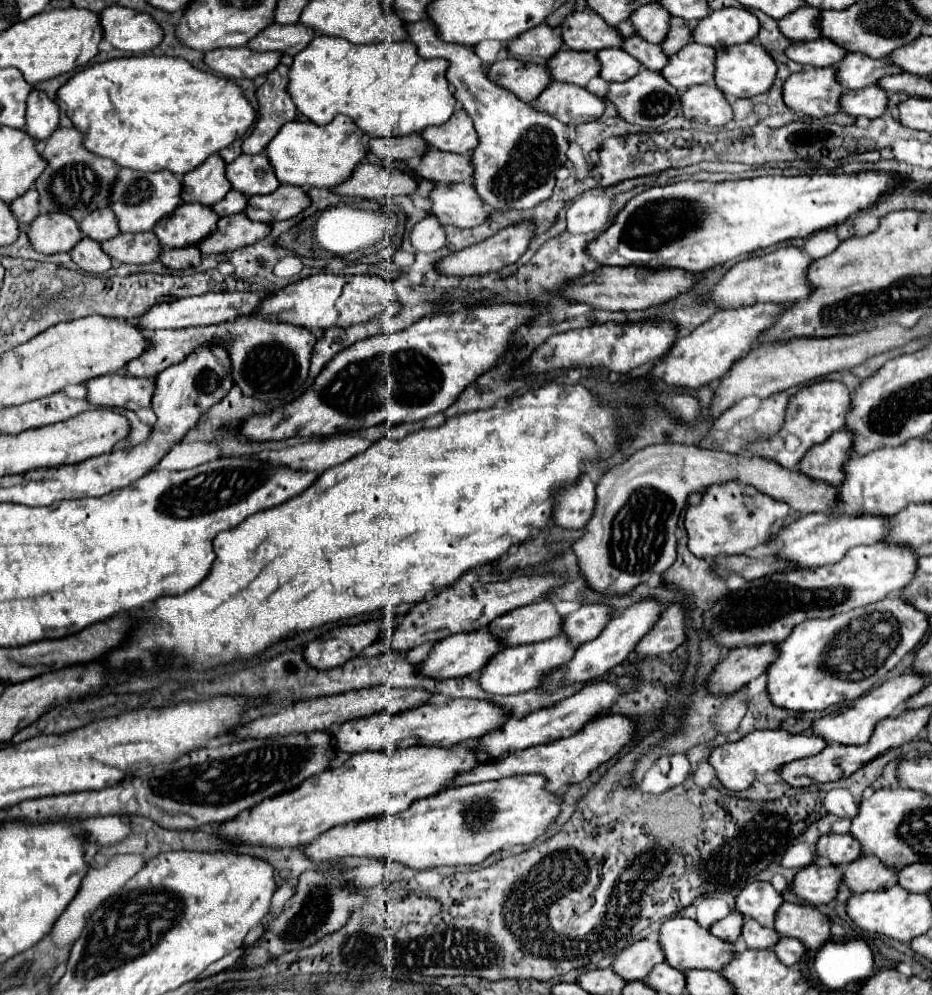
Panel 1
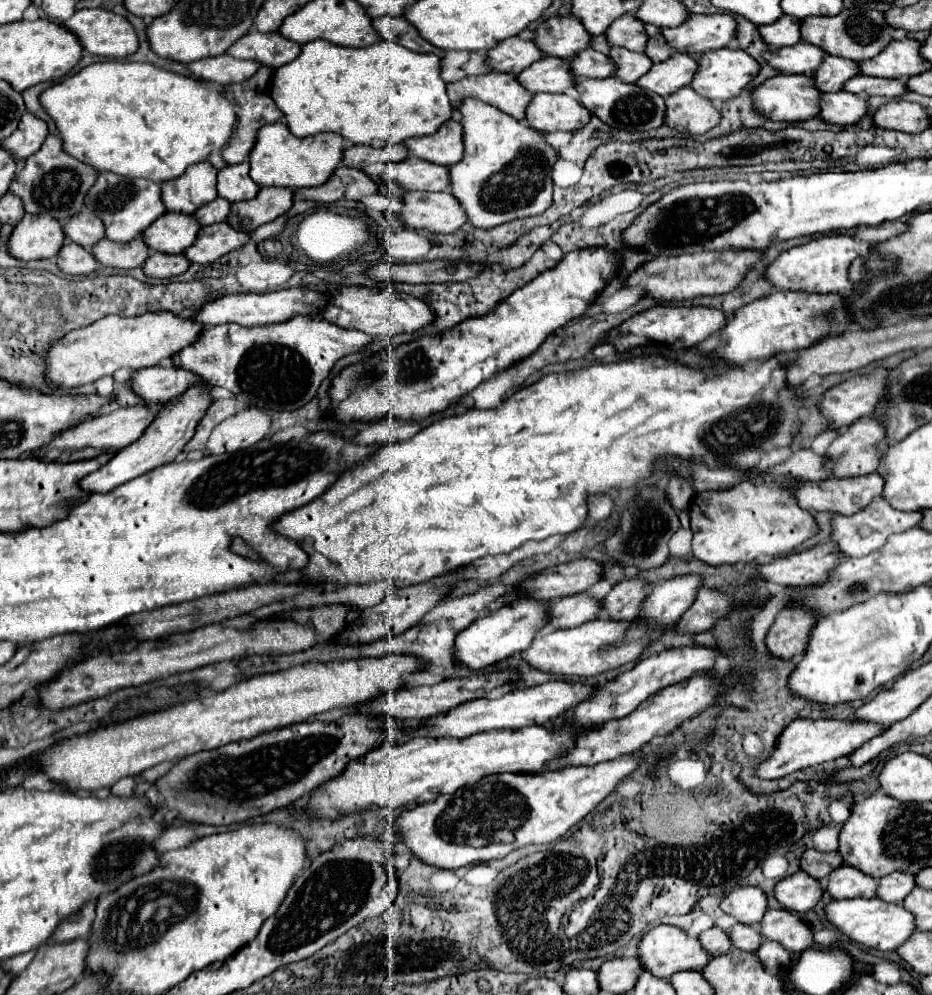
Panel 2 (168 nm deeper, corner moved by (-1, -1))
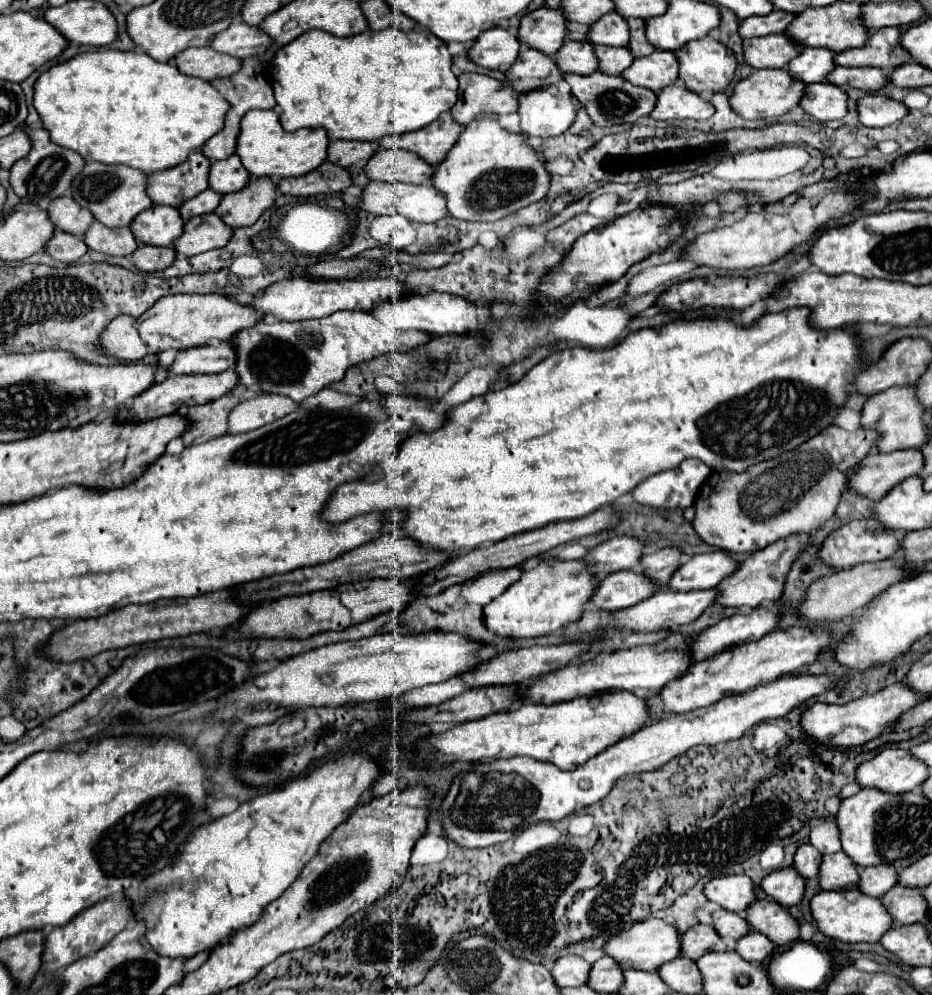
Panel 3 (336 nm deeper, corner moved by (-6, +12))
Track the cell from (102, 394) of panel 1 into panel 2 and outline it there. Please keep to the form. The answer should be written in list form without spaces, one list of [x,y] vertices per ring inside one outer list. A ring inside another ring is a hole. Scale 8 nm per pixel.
[[[158,364],[142,368],[132,376],[132,388],[148,402],[160,404],[166,400],[176,400],[188,388],[204,382],[202,376],[192,376],[184,368],[172,368],[172,364]]]

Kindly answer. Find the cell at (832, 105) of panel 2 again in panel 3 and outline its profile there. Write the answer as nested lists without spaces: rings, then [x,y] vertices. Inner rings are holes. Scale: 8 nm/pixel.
[[[827,81],[811,83],[805,89],[801,105],[815,121],[837,121],[847,115],[847,91]]]

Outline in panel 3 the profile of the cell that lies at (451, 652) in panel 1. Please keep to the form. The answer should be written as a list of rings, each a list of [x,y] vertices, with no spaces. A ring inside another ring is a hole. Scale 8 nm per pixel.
[[[539,561],[527,567],[517,583],[483,607],[483,621],[489,631],[499,637],[531,639],[539,635],[557,633],[565,623],[581,615],[589,597],[593,595],[593,575],[585,571],[583,561]]]

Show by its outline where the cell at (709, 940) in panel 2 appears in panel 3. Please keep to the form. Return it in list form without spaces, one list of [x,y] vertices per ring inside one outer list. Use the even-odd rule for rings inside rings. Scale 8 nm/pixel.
[[[695,925],[681,937],[681,953],[693,961],[697,961],[707,951],[725,951],[723,939],[717,935],[717,931],[711,925]]]

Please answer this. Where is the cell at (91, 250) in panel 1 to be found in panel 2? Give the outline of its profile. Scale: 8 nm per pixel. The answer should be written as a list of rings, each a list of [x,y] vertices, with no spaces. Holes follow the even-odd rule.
[[[66,242],[60,248],[60,252],[56,256],[56,264],[60,266],[60,270],[64,274],[68,274],[68,272],[84,272],[84,276],[96,272],[98,266],[100,266],[96,262],[96,258],[88,250],[84,250],[82,246],[78,246],[74,242]]]

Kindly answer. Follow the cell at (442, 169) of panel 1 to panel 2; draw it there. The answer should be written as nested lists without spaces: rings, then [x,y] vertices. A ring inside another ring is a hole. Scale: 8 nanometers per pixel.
[[[408,156],[402,162],[390,162],[382,176],[388,184],[400,186],[404,190],[440,192],[448,190],[450,186],[448,168],[432,164],[428,160],[420,160],[416,156]]]

